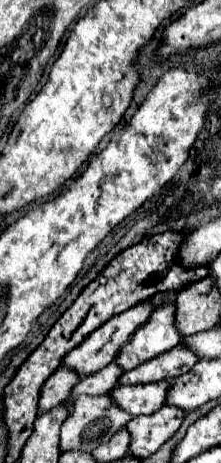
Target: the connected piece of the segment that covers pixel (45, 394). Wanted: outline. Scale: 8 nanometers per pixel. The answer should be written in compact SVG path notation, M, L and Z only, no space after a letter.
M59 367L41 387L41 397L39 397L39 415L47 413L49 409L53 409L55 405L63 403L69 397L71 387L79 381L79 377L67 369L67 367Z

